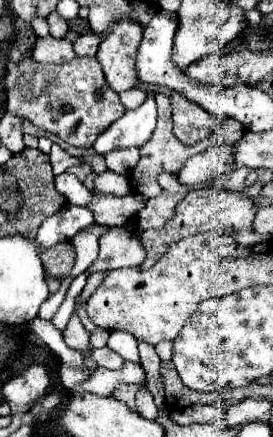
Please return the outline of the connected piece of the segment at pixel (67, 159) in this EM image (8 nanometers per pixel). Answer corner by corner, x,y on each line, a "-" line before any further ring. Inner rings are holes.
53,145
49,157
51,157
51,167
53,167
53,173
55,173
55,175
65,173
67,167
71,167
71,165
77,163
75,157
71,157
71,155
69,155
67,151
63,151
59,145

